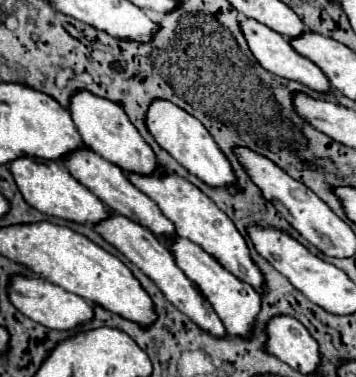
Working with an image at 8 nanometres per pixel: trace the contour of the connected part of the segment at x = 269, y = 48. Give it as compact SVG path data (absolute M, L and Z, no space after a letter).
M248 17L240 19L240 21L238 21L238 27L240 27L240 31L244 33L252 55L258 59L258 63L260 63L266 71L270 71L270 73L274 73L274 75L280 75L280 77L286 77L286 79L294 79L294 81L298 81L298 83L302 83L302 85L306 85L306 87L310 87L310 89L314 89L314 91L322 91L322 93L324 93L324 91L328 89L328 79L326 79L326 75L320 71L320 67L314 65L312 61L304 59L302 55L298 55L280 33L276 33L276 31L272 31L270 27L262 25L262 23L254 21L254 19L248 19Z

